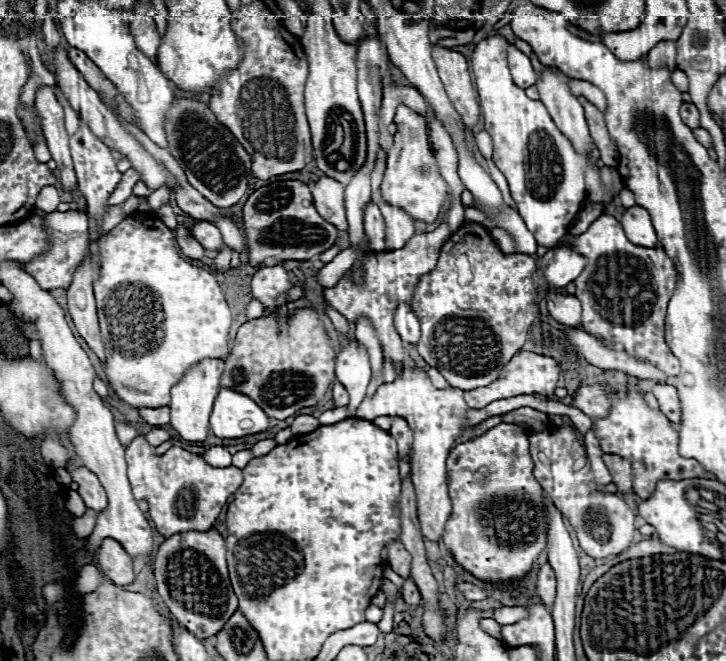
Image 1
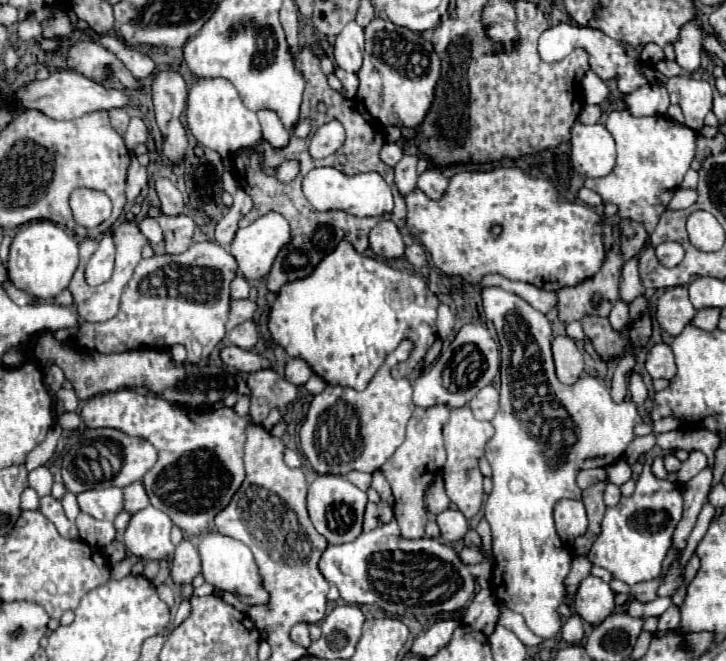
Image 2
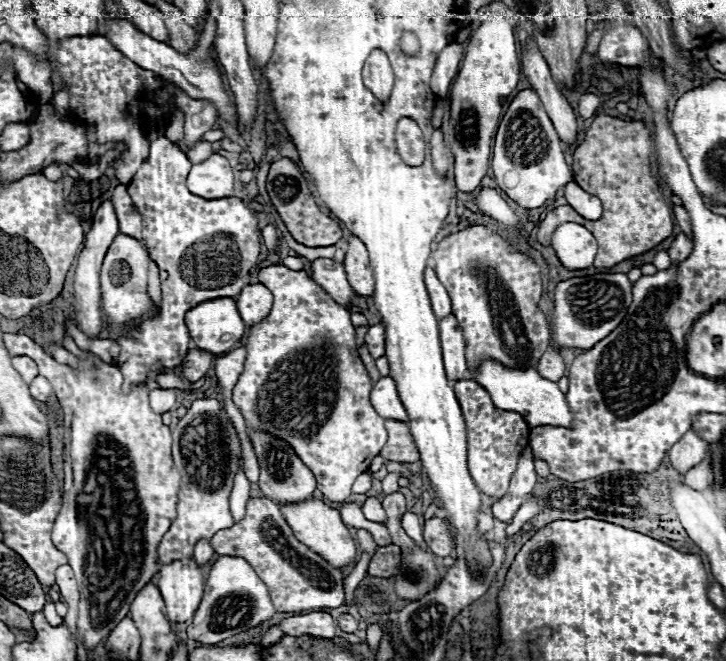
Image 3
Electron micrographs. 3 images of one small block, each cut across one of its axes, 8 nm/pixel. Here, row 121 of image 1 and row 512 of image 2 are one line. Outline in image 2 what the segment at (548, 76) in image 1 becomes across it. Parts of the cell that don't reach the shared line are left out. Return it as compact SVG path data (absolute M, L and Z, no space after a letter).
M570 498L556 502L554 524L556 524L556 532L560 534L560 540L564 544L572 544L574 538L584 534L588 526L584 504L580 500L570 500Z

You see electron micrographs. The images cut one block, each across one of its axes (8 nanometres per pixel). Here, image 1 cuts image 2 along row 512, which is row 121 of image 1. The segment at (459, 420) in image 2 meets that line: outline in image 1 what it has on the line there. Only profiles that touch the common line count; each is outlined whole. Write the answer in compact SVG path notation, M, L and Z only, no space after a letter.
M438 42L432 44L432 58L456 112L462 116L466 130L472 130L480 114L480 105L476 88L470 80L466 58L452 48L440 46Z

